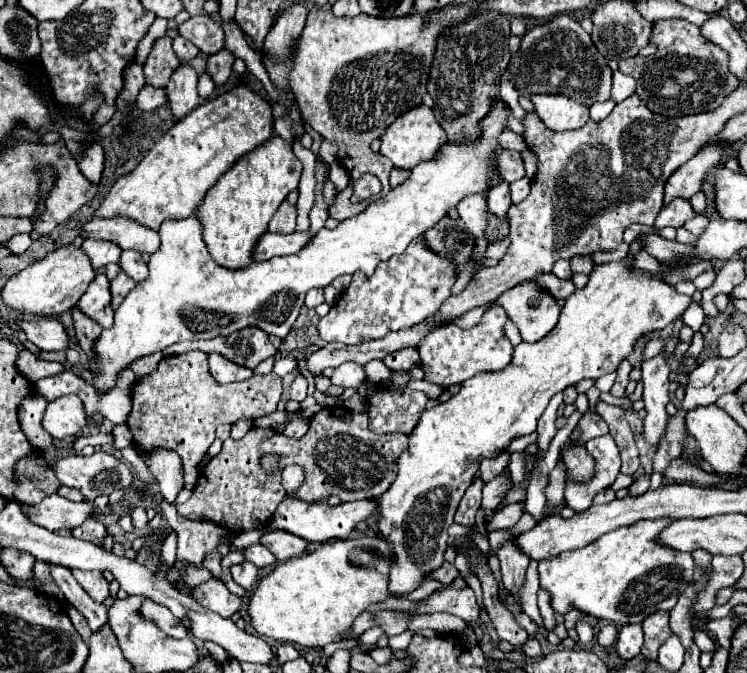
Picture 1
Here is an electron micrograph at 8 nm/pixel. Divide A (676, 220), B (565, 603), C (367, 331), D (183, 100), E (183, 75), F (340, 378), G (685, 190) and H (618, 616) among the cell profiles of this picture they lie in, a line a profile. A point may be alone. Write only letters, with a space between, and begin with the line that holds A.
A
B H
C
D E
F
G

